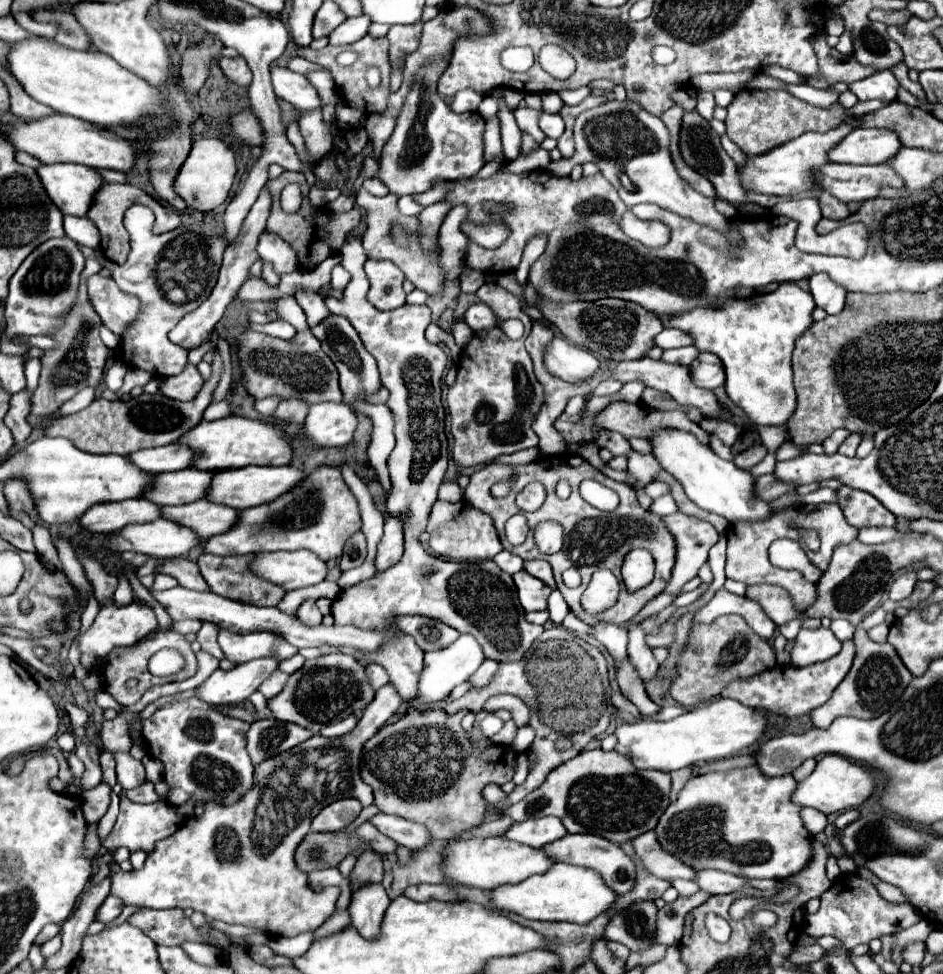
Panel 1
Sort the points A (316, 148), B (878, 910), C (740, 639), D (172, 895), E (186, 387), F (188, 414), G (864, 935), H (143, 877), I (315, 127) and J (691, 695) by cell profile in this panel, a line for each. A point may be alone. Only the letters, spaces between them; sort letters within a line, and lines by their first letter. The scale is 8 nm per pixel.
A I
B G
C J
D H
E
F

